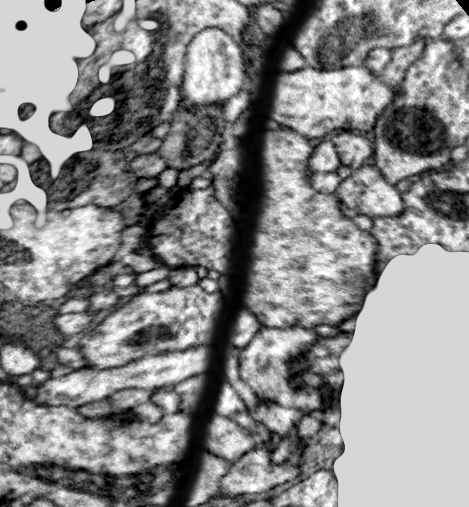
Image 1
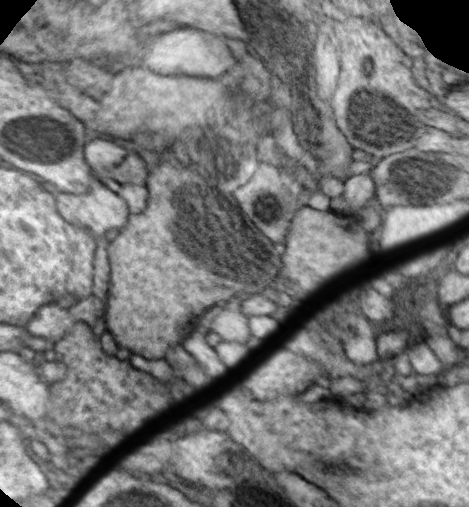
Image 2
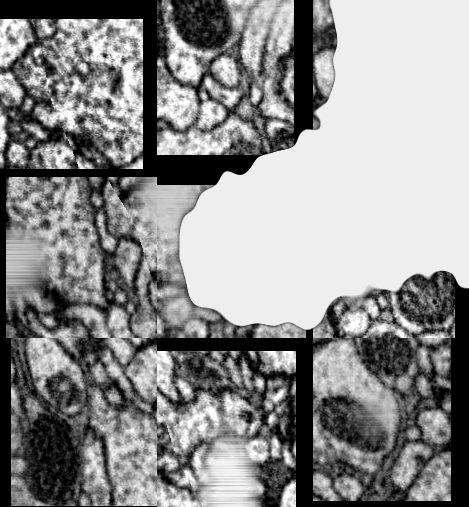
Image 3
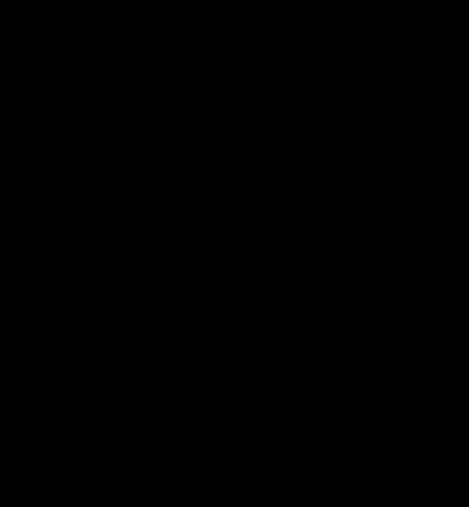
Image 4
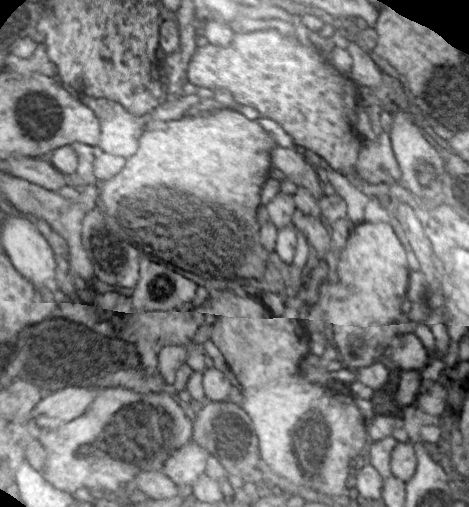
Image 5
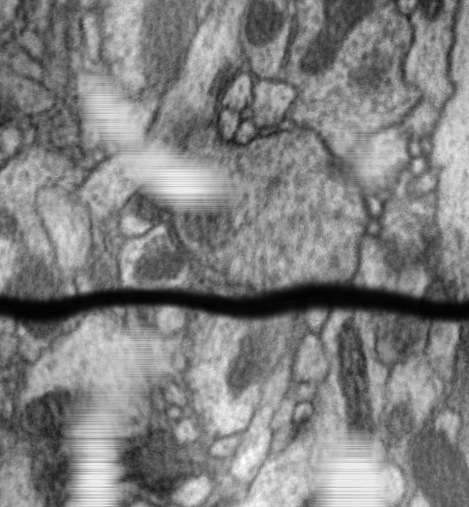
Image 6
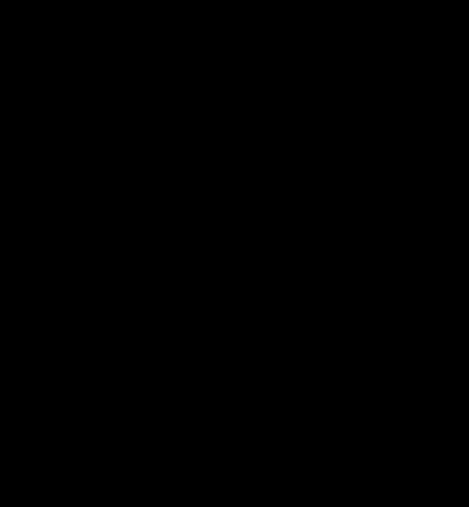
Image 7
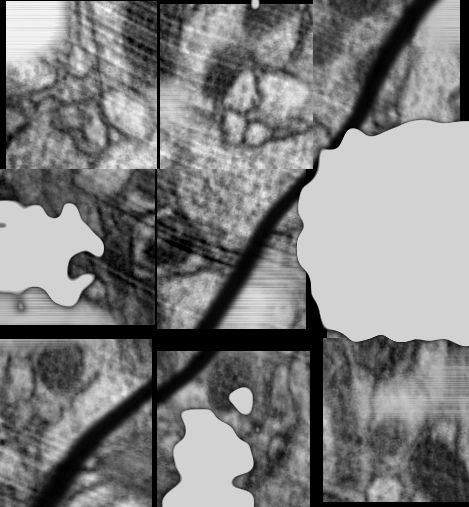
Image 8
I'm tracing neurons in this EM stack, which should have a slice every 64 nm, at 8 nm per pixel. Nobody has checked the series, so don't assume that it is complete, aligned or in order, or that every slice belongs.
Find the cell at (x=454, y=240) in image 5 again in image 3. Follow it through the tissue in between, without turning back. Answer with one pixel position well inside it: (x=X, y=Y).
(x=95, y=482)

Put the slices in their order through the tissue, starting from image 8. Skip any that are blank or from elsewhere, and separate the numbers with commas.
8, 6, 1, 2, 3, 5

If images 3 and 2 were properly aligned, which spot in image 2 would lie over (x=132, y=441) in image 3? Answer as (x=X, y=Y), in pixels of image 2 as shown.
(x=300, y=440)

